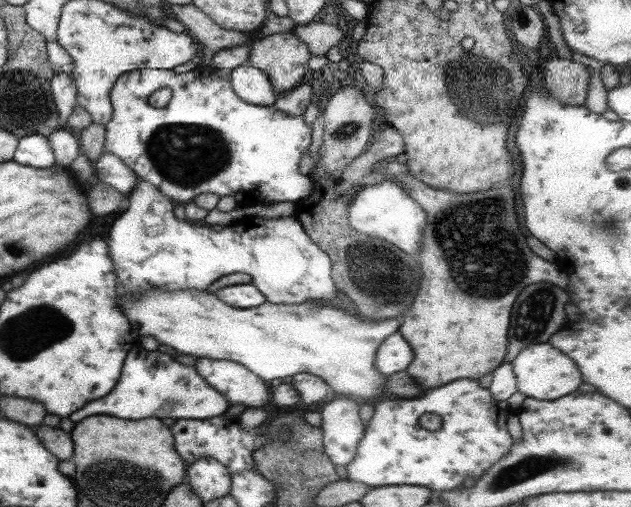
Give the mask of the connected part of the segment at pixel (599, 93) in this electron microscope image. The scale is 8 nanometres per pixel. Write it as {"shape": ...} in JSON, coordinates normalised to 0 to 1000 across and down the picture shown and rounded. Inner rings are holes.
{"shape":[[[910,101],[905,103],[905,118],[910,124],[926,128],[926,132],[932,132],[932,136],[935,136],[932,179],[924,209],[929,211],[932,219],[954,227],[954,223],[957,223],[957,219],[962,215],[962,176],[951,160],[951,124],[948,120],[933,116],[929,112],[929,108],[910,105]]]}

